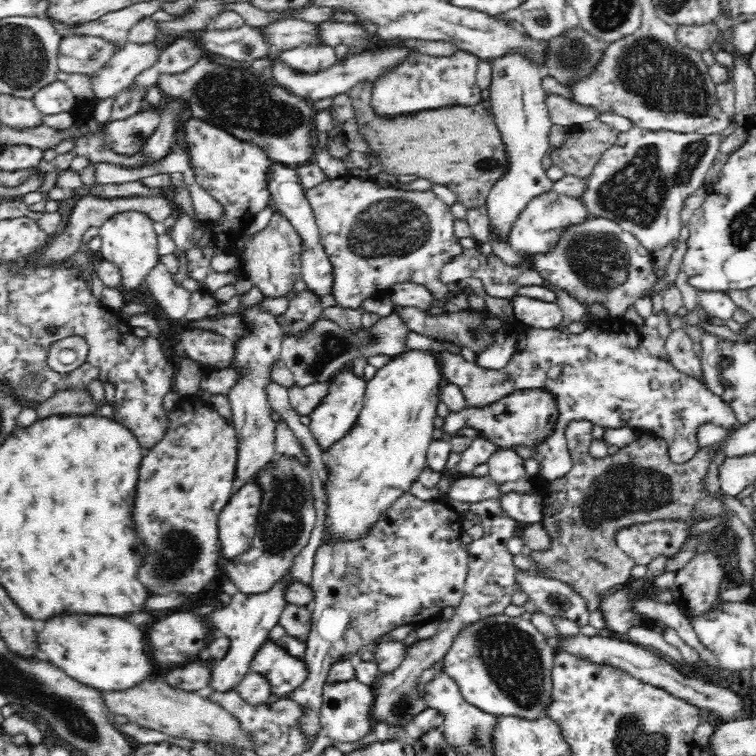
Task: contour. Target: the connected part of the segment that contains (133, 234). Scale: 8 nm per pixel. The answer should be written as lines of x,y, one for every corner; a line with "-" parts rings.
121,212
109,218
99,227
99,230
102,239
100,248
102,260
116,265
118,272
122,275
122,280
119,283
122,289
136,290
144,282
150,270
158,264
159,254
154,221
140,212

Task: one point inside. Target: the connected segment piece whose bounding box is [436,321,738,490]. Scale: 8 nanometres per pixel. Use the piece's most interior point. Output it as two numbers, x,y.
604,375

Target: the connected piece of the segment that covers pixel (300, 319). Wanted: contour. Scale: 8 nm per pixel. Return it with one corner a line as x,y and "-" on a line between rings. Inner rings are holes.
309,288
304,292
295,293
290,299
287,310
279,316
283,332
298,334
304,328
308,328
312,322
316,322
322,316
322,310
336,305
332,294
318,296

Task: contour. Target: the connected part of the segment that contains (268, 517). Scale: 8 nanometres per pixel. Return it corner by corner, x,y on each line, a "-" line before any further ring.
276,455
274,460
254,472
251,480
263,492
254,536
250,548
226,564
229,580
244,594
266,592
288,577
295,557
308,544
310,532
316,524
310,471
298,458

